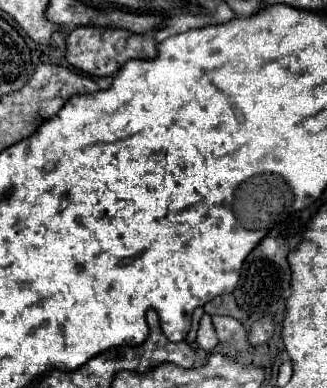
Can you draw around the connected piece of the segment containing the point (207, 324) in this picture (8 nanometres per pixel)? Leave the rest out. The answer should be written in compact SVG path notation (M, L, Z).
M203 315L201 321L199 321L199 331L197 331L197 345L205 351L213 349L215 345L219 345L219 339L215 335L215 329L211 325L211 317L209 315Z

